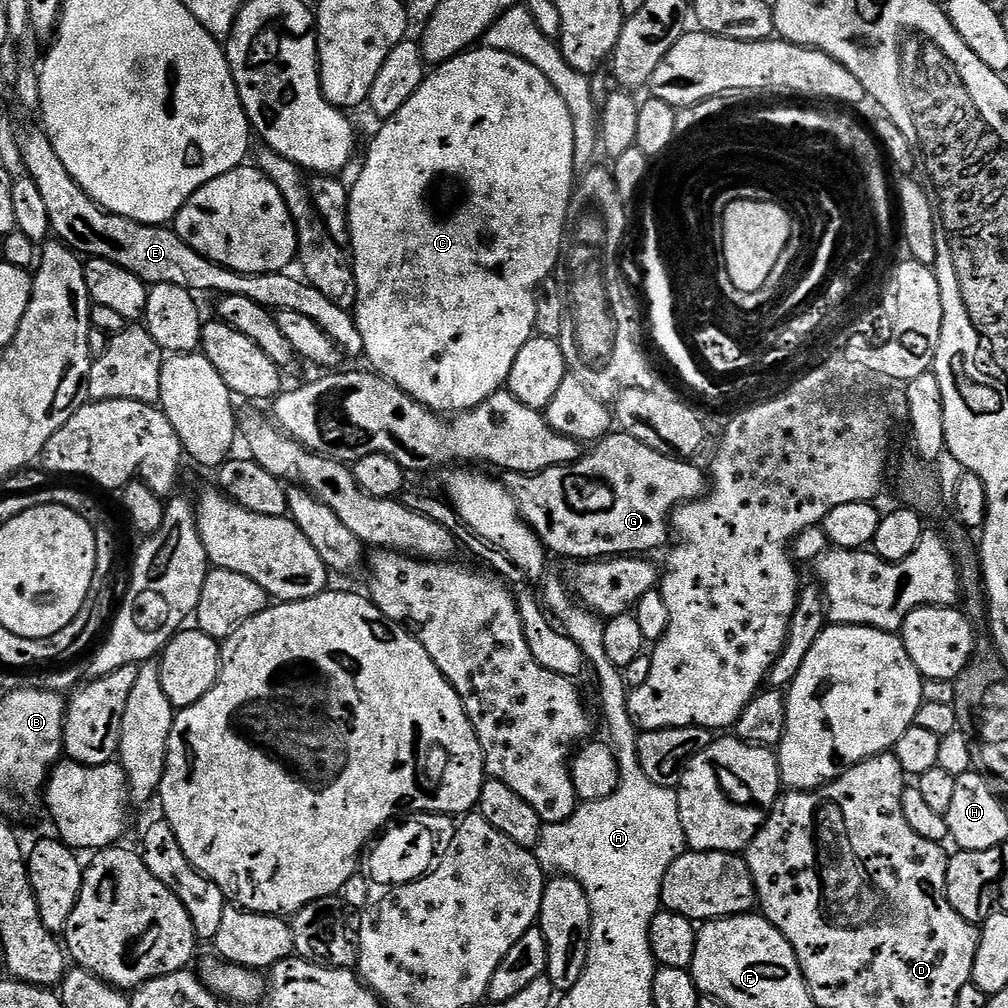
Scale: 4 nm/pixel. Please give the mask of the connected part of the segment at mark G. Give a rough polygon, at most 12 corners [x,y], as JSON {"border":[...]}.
{"border":[[613,431],[504,472],[553,557],[652,554],[706,472]]}

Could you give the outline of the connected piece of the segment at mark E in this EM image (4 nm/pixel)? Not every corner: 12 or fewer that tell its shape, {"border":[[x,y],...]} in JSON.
{"border":[[42,130],[16,138],[52,236],[149,286],[302,314],[345,357],[355,315],[287,271],[235,272],[171,227],[106,212]]}

